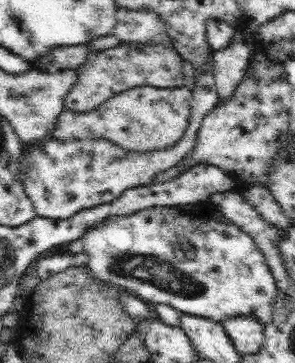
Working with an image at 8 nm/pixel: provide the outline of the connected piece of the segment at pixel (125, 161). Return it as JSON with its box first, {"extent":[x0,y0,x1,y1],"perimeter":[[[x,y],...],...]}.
{"extent":[20,52,219,219],"perimeter":[[[212,52],[207,55],[202,75],[191,90],[193,106],[188,127],[182,139],[173,146],[154,151],[132,152],[106,138],[62,141],[52,137],[44,143],[40,141],[24,145],[20,159],[20,178],[24,182],[24,192],[32,200],[36,215],[50,219],[68,219],[78,211],[118,199],[126,189],[148,187],[155,175],[178,165],[188,153],[192,153],[202,120],[217,106],[219,100],[212,67]]]}

